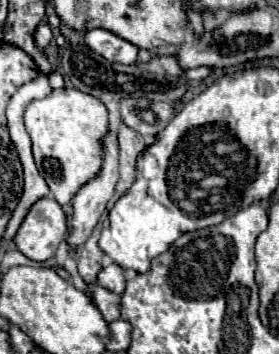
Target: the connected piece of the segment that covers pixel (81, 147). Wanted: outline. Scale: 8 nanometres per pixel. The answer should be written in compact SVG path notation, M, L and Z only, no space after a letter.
M76 88L52 90L42 100L34 100L26 114L26 130L32 136L32 150L36 166L46 180L54 200L64 206L76 196L76 192L94 180L102 168L104 136L108 134L108 110L106 106Z

